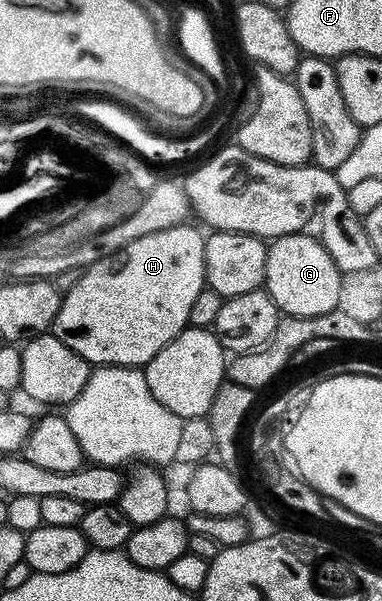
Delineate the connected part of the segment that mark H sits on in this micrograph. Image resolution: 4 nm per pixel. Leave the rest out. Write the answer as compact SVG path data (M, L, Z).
M192 224L166 228L162 232L150 232L150 236L135 238L123 250L117 250L116 253L109 254L107 258L98 260L93 266L87 267L79 275L81 278L69 288L68 294L66 290L66 293L63 295L63 302L54 323L56 337L62 340L62 344L66 344L71 350L78 352L78 356L82 356L89 364L95 364L96 366L134 366L137 368L147 366L148 361L154 355L162 352L162 348L166 344L170 344L170 340L174 340L186 329L188 317L190 316L190 304L194 304L194 299L198 296L198 292L202 292L206 288L204 276L204 239L205 235L203 233L199 234L192 227Z

